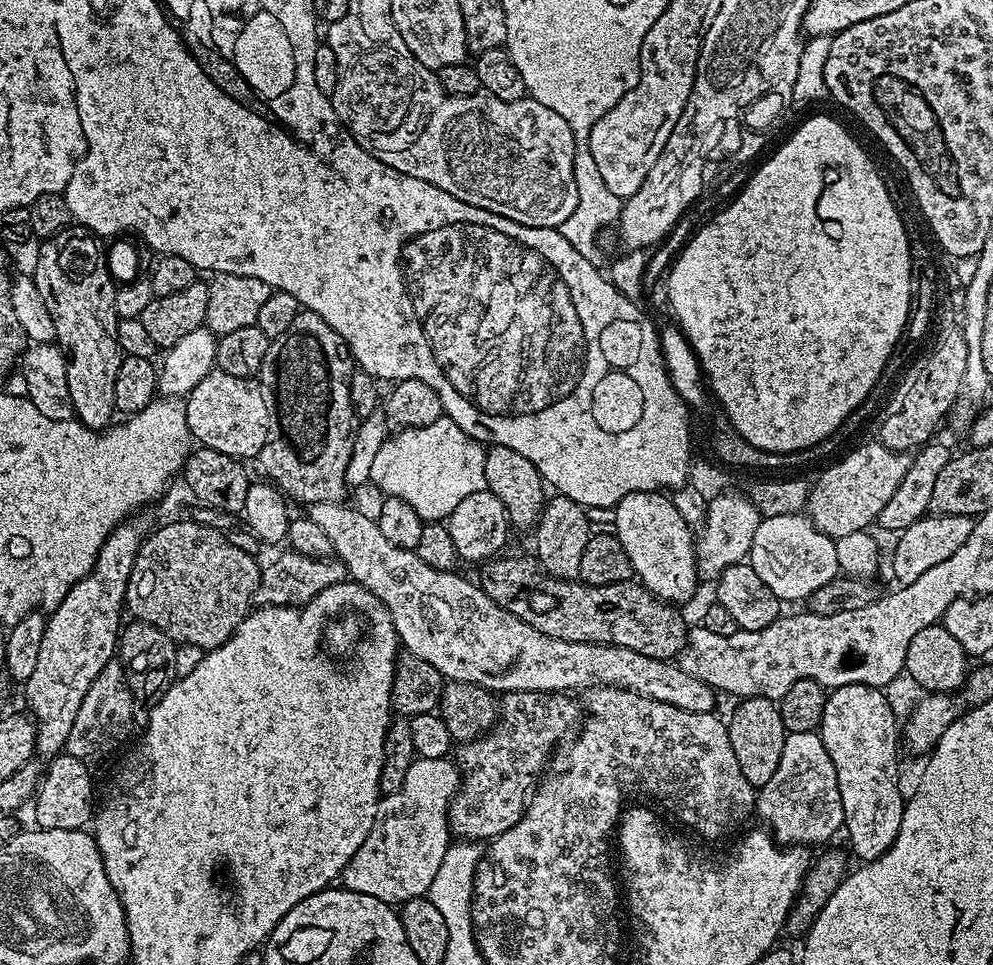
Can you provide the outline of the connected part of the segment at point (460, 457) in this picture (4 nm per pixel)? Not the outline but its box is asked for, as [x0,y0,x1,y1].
[370,418,486,522]

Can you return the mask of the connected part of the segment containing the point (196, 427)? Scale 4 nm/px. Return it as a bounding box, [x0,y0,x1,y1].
[186,370,274,462]

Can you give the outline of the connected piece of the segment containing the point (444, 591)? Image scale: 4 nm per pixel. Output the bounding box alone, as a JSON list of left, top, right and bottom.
[306,502,717,712]

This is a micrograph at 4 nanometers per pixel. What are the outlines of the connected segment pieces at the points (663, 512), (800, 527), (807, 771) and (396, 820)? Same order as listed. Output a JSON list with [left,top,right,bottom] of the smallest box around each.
[[614,491,696,606],[746,514,841,602],[755,731,843,846],[343,758,460,906]]

